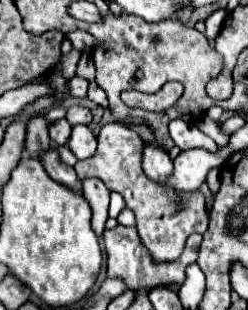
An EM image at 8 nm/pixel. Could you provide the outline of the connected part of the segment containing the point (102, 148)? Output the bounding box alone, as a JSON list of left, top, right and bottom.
[74,122,208,264]

